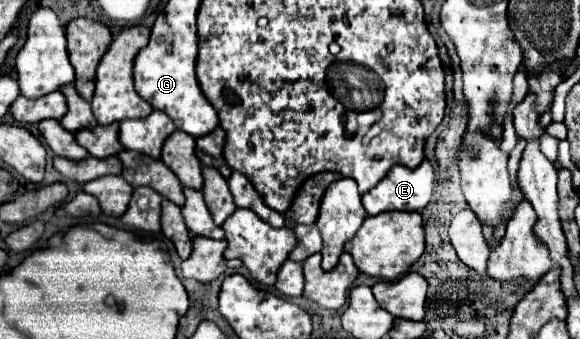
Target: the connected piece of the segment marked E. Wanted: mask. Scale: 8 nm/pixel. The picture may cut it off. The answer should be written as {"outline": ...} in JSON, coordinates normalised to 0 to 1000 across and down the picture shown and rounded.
{"outline":[[[731,469],[717,499],[679,487],[679,499],[672,499],[672,510],[645,558],[624,575],[624,599],[634,634],[652,634],[662,622],[728,622],[745,581],[745,558],[748,558],[748,499],[741,475]]]}

